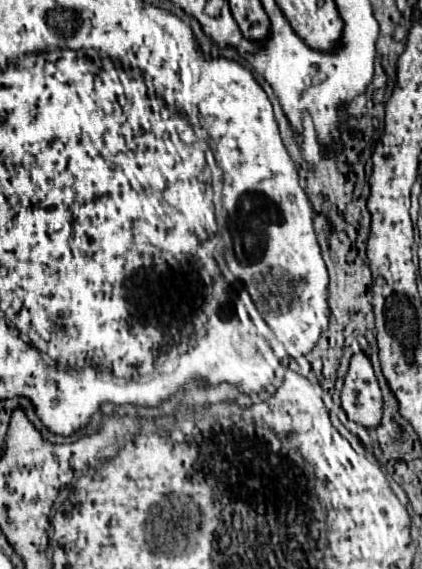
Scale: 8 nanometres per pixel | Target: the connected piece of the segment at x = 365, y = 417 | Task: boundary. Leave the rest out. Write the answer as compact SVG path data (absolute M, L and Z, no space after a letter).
M364 351L354 353L350 359L340 401L350 421L368 429L376 429L382 425L384 399L370 357Z

